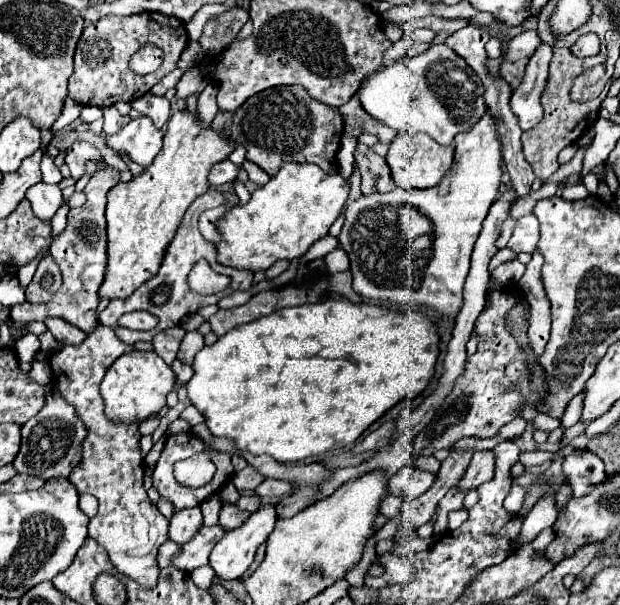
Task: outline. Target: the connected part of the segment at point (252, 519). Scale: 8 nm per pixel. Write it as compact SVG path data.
M267 504L267 506L261 506L257 512L253 512L239 528L235 530L229 530L225 534L225 538L221 538L213 552L211 552L211 568L215 570L215 574L223 580L237 580L243 576L243 572L251 566L253 562L253 556L255 556L255 550L267 540L267 536L273 532L273 526L277 522L277 510L273 504Z

